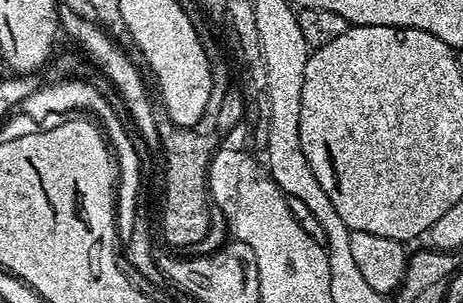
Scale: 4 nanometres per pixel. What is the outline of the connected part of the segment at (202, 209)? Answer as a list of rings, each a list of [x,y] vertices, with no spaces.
[[[161,110],[155,115],[161,153],[165,158],[165,198],[161,214],[161,230],[167,243],[192,248],[207,234],[211,222],[211,197],[208,193],[209,164],[219,141],[214,134],[200,135],[192,129],[173,124]]]

